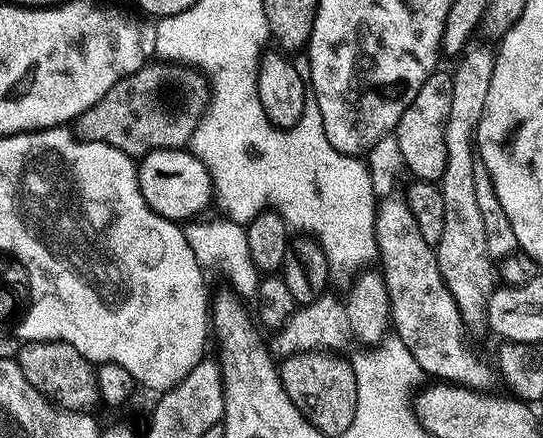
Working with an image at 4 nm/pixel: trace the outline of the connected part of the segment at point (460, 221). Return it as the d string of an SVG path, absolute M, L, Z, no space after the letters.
M472 45L463 51L455 70L450 71L453 80L453 96L449 104L449 116L445 128L445 172L437 185L441 192L441 200L445 200L445 232L441 232L441 240L435 247L437 264L453 300L457 304L457 312L461 316L464 327L475 334L487 334L487 305L491 294L497 289L497 266L489 256L489 248L485 244L485 223L475 199L473 172L477 165L477 150L473 145L475 130L485 108L485 100L489 97L489 84L493 81L493 64L495 55L491 48Z

